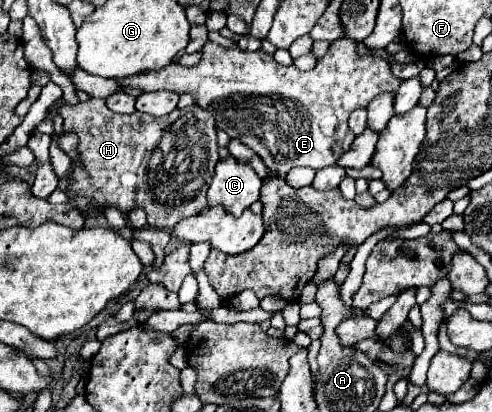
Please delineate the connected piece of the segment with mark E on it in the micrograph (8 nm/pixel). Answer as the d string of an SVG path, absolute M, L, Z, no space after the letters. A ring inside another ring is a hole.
M350 37L334 41L326 55L318 59L318 65L312 71L300 71L294 65L280 65L274 61L272 55L258 51L242 51L238 47L220 47L218 43L206 41L202 47L202 59L194 67L182 67L178 63L170 63L162 71L146 71L128 79L118 79L120 85L136 87L142 91L174 91L174 93L188 93L194 101L210 111L216 119L216 127L226 131L232 139L240 139L246 147L250 147L264 165L278 177L286 177L292 167L310 167L310 169L324 169L338 161L342 153L346 153L354 141L354 133L350 133L348 117L354 109L366 107L378 93L382 91L396 91L400 79L390 73L390 65L376 55L358 55L356 41Z

